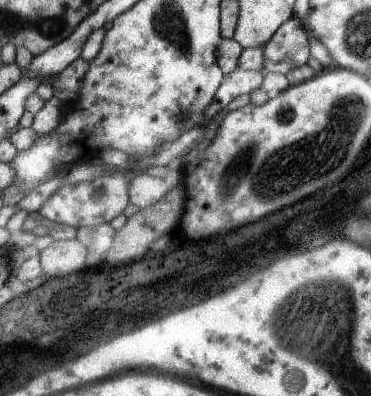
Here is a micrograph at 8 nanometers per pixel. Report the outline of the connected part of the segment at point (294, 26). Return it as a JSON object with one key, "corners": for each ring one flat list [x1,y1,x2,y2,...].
{"corners":[[291,16,266,42,262,72,285,74,293,67,306,64,308,59,308,36,299,20]]}

